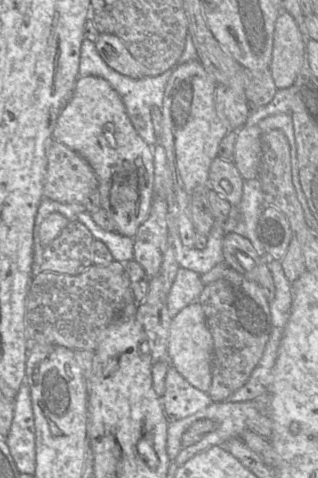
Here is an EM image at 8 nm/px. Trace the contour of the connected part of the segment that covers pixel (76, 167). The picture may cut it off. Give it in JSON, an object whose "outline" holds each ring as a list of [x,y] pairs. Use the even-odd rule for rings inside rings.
{"outline":[[[54,138],[47,142],[46,156],[43,198],[63,204],[82,205],[87,195],[98,187],[98,179],[91,166]]]}

